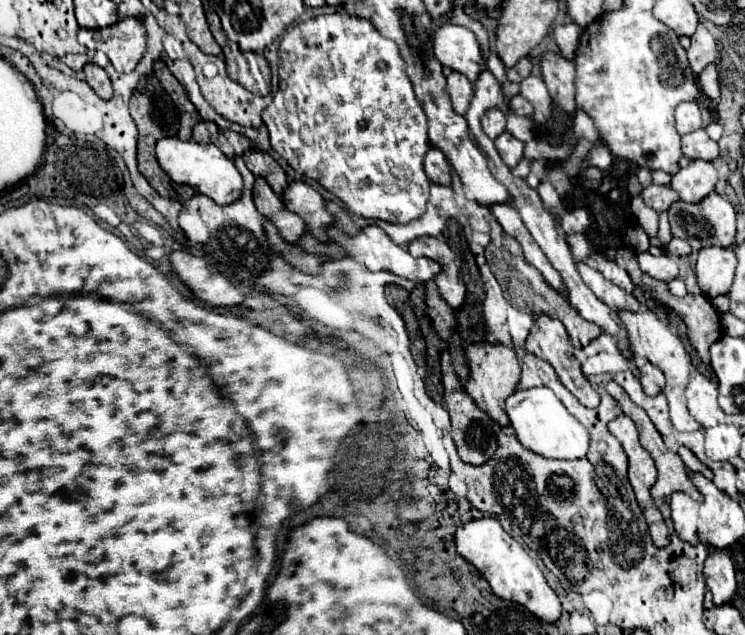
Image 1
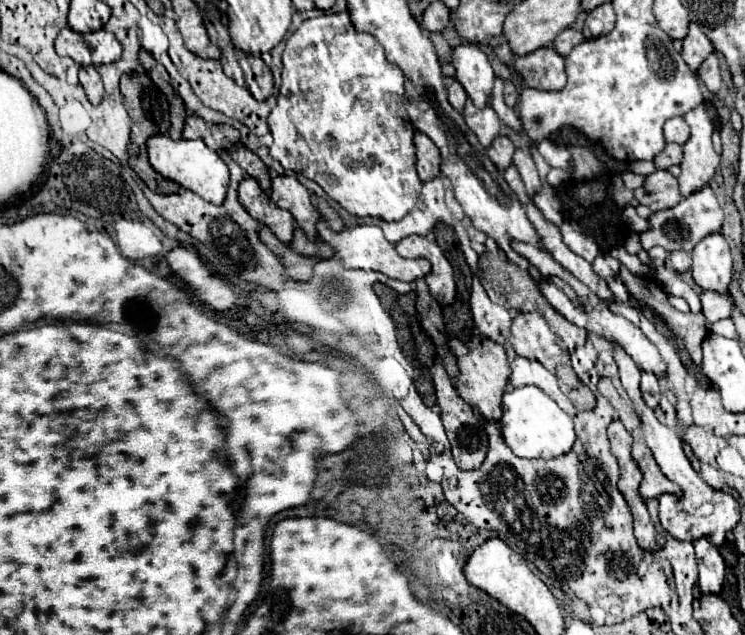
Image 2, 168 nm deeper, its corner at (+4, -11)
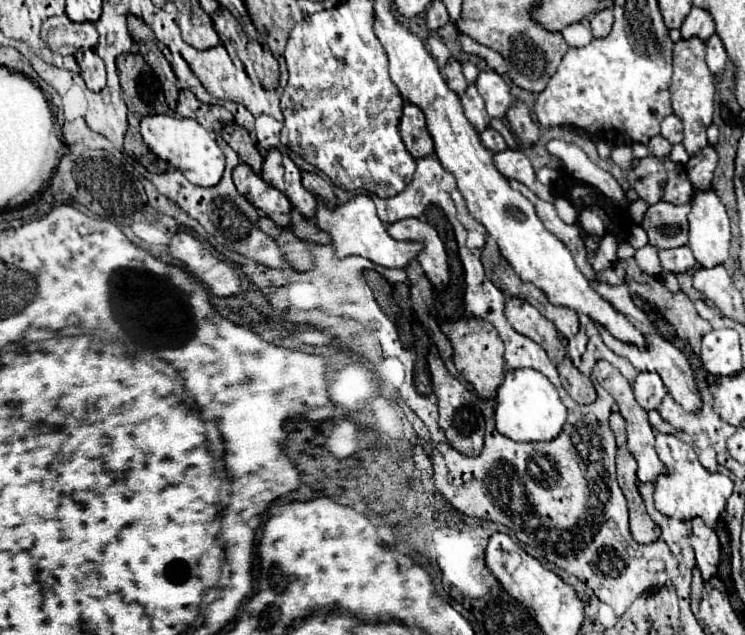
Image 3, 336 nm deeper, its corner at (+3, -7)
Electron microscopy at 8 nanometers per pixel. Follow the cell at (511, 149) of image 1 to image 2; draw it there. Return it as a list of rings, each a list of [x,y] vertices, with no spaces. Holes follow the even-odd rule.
[[[497,137],[491,147],[487,149],[489,153],[489,159],[495,163],[495,167],[503,173],[511,163],[513,163],[513,143],[507,139],[507,137]]]

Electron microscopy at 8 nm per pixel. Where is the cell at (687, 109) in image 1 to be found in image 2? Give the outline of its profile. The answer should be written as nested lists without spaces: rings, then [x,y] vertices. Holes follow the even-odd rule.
[[[671,117],[665,123],[663,131],[665,131],[665,141],[667,143],[679,143],[679,145],[685,145],[687,139],[689,139],[689,133],[691,133],[689,125],[685,123],[683,117]]]

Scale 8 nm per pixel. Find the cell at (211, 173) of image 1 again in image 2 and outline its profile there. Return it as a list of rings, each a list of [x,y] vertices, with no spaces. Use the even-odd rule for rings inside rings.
[[[153,135],[147,141],[147,151],[149,151],[151,167],[157,173],[161,173],[165,179],[179,183],[181,187],[197,193],[201,199],[213,205],[221,205],[225,201],[227,189],[229,189],[229,169],[225,161],[215,151],[211,151],[201,139],[173,141],[167,135]]]

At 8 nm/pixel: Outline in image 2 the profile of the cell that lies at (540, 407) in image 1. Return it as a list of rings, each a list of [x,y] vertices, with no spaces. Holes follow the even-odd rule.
[[[529,385],[529,387],[507,391],[503,395],[501,407],[503,407],[503,417],[501,417],[503,439],[517,457],[555,459],[555,457],[567,455],[573,449],[573,443],[577,439],[573,421],[539,387]]]

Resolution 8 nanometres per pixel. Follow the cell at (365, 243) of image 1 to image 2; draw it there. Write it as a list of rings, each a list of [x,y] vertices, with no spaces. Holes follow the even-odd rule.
[[[319,221],[317,231],[319,231],[319,237],[335,249],[335,255],[349,269],[379,271],[379,273],[383,273],[383,275],[387,275],[391,279],[399,279],[399,281],[407,281],[407,283],[423,279],[423,277],[427,277],[431,273],[431,263],[427,259],[403,259],[395,251],[395,245],[391,245],[385,239],[383,231],[377,225],[359,225],[359,227],[343,229],[341,233],[335,233],[335,231],[329,229],[329,225],[325,221]]]

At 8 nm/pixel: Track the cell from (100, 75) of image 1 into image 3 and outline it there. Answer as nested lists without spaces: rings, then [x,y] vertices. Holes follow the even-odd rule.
[[[86,49],[86,51],[80,51],[76,59],[80,65],[80,75],[86,81],[86,87],[90,91],[102,91],[102,87],[106,85],[106,69],[98,53],[92,49]]]

